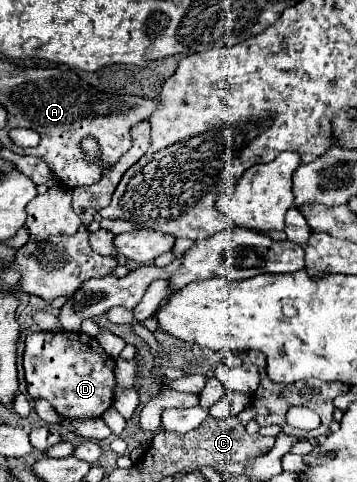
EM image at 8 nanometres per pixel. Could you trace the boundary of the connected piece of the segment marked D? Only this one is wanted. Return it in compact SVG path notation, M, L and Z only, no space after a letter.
M31 332L25 338L23 366L31 398L49 400L63 418L99 418L113 404L115 362L91 336L81 332Z

